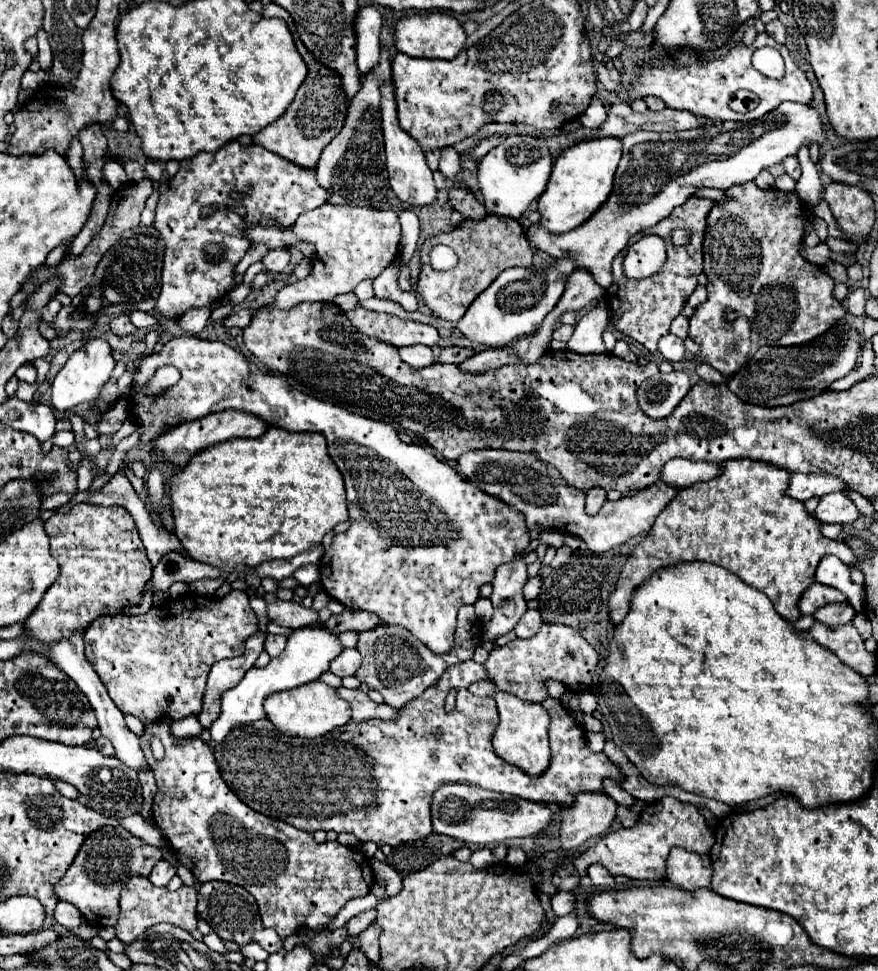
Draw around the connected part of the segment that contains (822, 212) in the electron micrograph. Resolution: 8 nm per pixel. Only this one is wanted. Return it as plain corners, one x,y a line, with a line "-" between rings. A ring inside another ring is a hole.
820,195
820,201
818,201
818,205
814,207
814,215
816,217
820,217
820,219
824,219
826,223
828,223
828,227
830,227
830,235
838,235
840,239
842,239
842,235
836,231
836,223
834,223
834,219
832,219
832,211
830,211
830,207
828,207
828,203
826,203
826,199

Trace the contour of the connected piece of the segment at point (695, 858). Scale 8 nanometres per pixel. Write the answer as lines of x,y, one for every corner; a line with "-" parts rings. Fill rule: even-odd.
672,849
668,857
668,867
666,867
666,877
668,881
676,883
678,887
686,891
696,891
696,889
710,889
712,883
712,863
708,855
698,855
698,853
688,853
684,849

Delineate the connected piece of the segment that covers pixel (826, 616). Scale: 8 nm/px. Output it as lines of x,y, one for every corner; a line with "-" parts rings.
830,603
830,605
824,605
822,609
818,609
812,617
814,621
818,623
824,623
828,627
836,627
836,625
844,625
848,621
852,621
856,615
854,607
852,605
840,605
840,603

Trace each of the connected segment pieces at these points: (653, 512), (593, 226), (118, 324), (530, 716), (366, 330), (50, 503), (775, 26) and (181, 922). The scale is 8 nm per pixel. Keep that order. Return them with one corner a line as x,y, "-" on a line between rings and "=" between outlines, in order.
468,451
458,459
458,469
464,479
468,479
478,489
506,501
526,517
528,529
554,529
560,533
572,533
584,539
592,553
610,551
618,545
624,545
628,539
648,533
654,525
658,513
676,497
676,487
664,487
664,483
656,481
652,487
646,487
632,497
622,497
618,501
606,501
602,511
594,517
584,513
584,493
568,487
556,467
532,461
524,463
516,459
512,451
=
782,103
768,115
756,121
746,121
746,123
736,123
736,121
726,121
720,125
712,127
698,127
698,129
688,129
688,131
676,131
676,133
648,133
648,131
634,131
630,135
622,137
624,145
624,155
618,165
616,177
614,177
614,191
608,197
608,203
604,203
586,223
580,227
568,231
568,233
550,233
538,223
532,223
524,227
524,235
530,241
532,247
552,255
552,257
570,257
576,261
578,267
588,269
596,283
608,289
612,285
612,259
628,245
630,237
636,233
646,231
648,227
656,225
660,219
668,217
676,207
684,205
688,197
694,195
696,189
700,187
712,187
712,189
722,189
726,191
732,185
742,185
746,181
754,181
754,177
762,169
770,169
772,165
784,161
788,155
796,155
800,145
804,143
822,143
824,141
824,131
822,123
818,117
818,111
812,105
802,105
802,103
=
124,313
124,315
118,315
110,321
110,331
118,337
124,337
124,335
130,335
136,331
136,327
130,323
130,317
=
490,680
472,683
468,690
476,696
490,695
496,701
496,707
500,713
500,723
492,737
494,753
498,757
502,757
506,763
516,765
522,771
526,771
530,777
538,777
540,773
544,773
544,769
550,765
550,747
548,747
550,717
548,717
546,709
540,703
526,703
510,693
500,691
=
356,307
352,311
344,311
348,321
362,331
368,337
376,337
384,343
390,343
394,347
406,347
406,345
428,345
434,347
440,339
438,329
432,325
416,323
416,321
404,321
388,313
368,311
364,307
=
57,493
52,496
45,497
42,501
42,509
40,509
40,512
56,509
59,506
68,503
72,497
72,495
66,493
=
770,21
766,23
766,33
776,39
776,43
780,45
786,45
786,27
780,23
780,21
=
134,875
126,881
126,887
120,891
120,919
116,923
116,937
128,945
156,923
170,923
180,929
194,931
198,921
196,901
198,895
194,887
182,885
178,891
170,893
166,887
154,887
146,877

